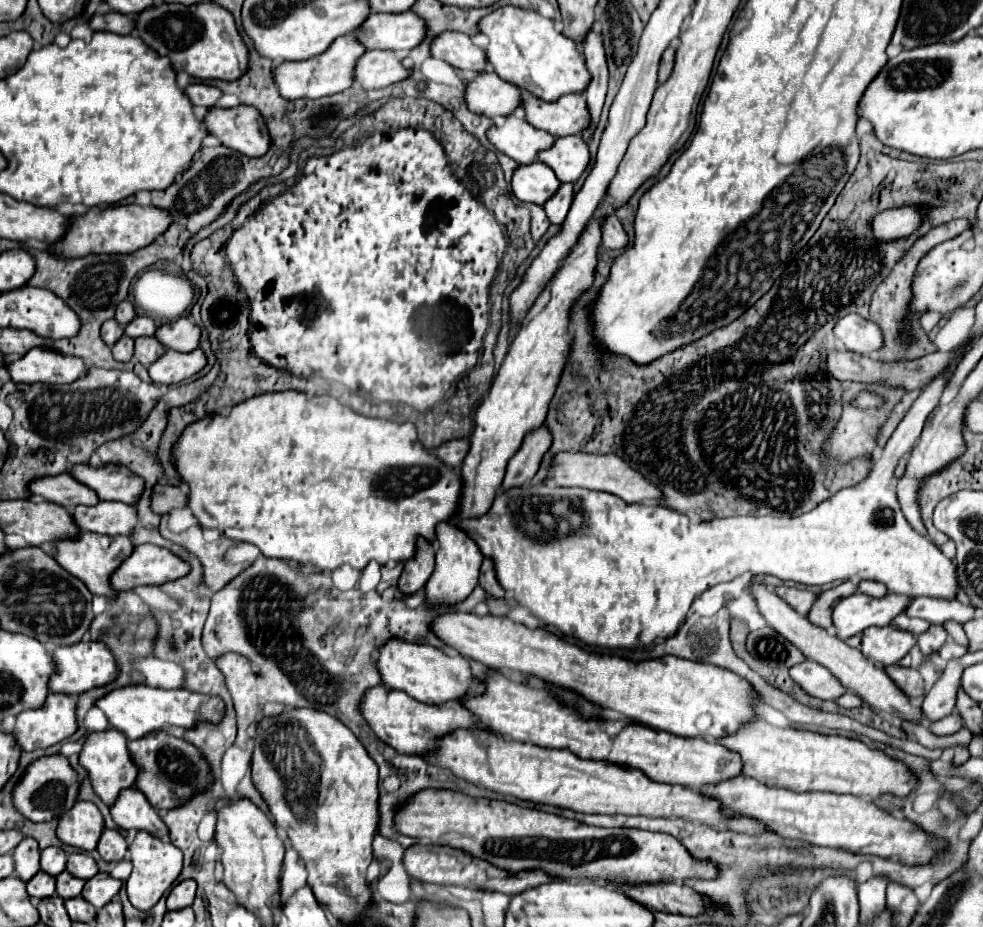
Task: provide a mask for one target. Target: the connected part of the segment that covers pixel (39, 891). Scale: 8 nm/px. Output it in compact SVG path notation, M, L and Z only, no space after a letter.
M38 872L28 884L28 894L34 898L34 900L42 900L42 898L50 898L54 892L56 892L56 880L54 876L48 876L44 872Z

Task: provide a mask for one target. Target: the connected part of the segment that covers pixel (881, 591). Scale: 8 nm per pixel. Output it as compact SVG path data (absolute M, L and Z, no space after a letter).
M862 580L858 590L868 594L868 596L884 596L888 592L888 588L882 582L876 582L876 580Z

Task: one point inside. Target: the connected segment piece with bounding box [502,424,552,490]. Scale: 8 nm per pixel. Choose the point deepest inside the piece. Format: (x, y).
(525, 463)

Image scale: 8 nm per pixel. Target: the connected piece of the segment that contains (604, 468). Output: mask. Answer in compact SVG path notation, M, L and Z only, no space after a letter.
M560 452L556 454L554 462L554 480L558 486L578 486L578 488L588 488L588 490L600 490L614 494L622 498L628 504L634 502L650 502L650 504L660 504L662 492L646 480L640 472L630 468L620 456L616 454L586 454L586 452Z

